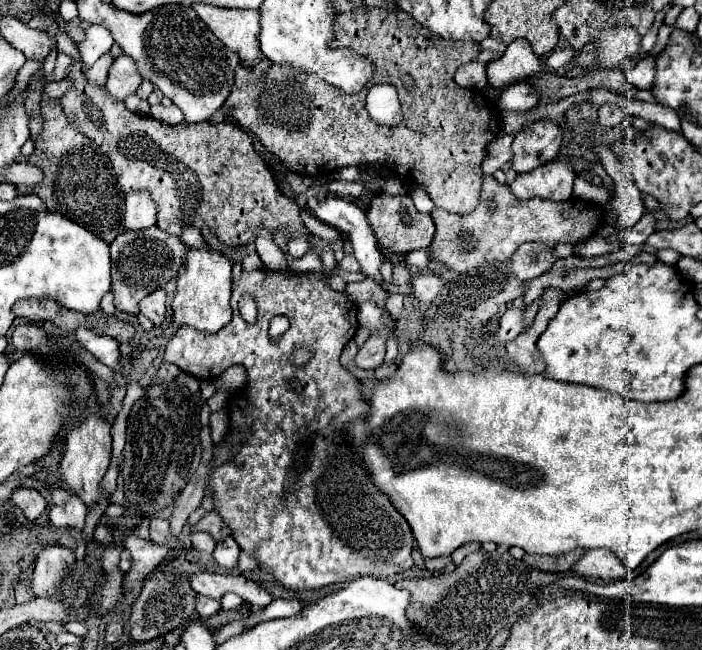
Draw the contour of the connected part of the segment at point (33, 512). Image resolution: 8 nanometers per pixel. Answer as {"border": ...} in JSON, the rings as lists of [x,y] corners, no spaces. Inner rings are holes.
{"border":[[[27,487],[15,489],[11,495],[11,501],[23,511],[23,515],[29,521],[35,521],[43,513],[43,509],[47,507],[43,495],[37,489],[27,489]]]}

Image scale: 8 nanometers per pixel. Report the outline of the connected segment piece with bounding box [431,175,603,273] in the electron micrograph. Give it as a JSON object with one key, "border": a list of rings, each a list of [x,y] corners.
{"border":[[[485,175],[483,179],[481,199],[475,211],[471,211],[469,215],[453,215],[443,209],[435,209],[431,215],[437,223],[431,255],[433,259],[459,273],[495,261],[509,261],[517,247],[525,241],[541,241],[549,247],[555,247],[557,243],[575,245],[589,239],[603,225],[603,211],[593,201],[569,199],[563,203],[555,203],[539,197],[519,201],[511,193],[509,185],[501,185],[495,181],[495,177],[489,175]]]}

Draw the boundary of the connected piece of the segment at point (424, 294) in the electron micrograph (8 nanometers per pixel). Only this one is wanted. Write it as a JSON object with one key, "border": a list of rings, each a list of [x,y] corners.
{"border":[[[417,273],[411,277],[411,291],[419,301],[435,301],[435,275],[437,273]]]}

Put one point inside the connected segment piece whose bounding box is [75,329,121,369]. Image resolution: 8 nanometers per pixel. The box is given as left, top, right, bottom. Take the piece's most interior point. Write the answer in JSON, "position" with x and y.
{"position":[105,349]}

